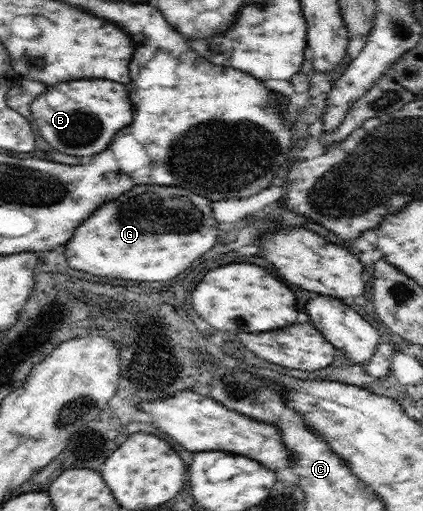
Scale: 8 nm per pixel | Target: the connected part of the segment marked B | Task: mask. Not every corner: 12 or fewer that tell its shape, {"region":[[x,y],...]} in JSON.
{"region":[[114,80],[56,84],[32,120],[50,147],[90,162],[134,114]]}

